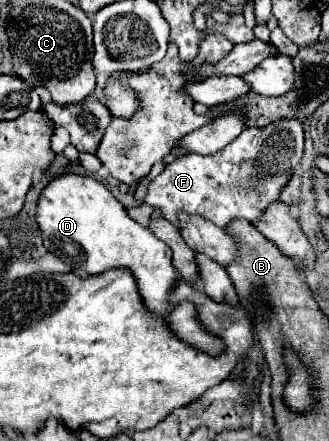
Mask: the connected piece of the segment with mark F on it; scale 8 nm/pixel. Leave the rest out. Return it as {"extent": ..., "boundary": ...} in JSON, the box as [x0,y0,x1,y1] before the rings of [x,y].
{"extent":[146,119,304,227],"boundary":[[[298,119],[274,121],[264,129],[246,127],[232,143],[214,155],[184,155],[168,163],[150,183],[146,203],[158,207],[170,223],[180,227],[178,211],[200,215],[218,227],[228,227],[234,219],[256,223],[270,203],[280,199],[280,191],[296,173],[304,151],[304,129]]]}

